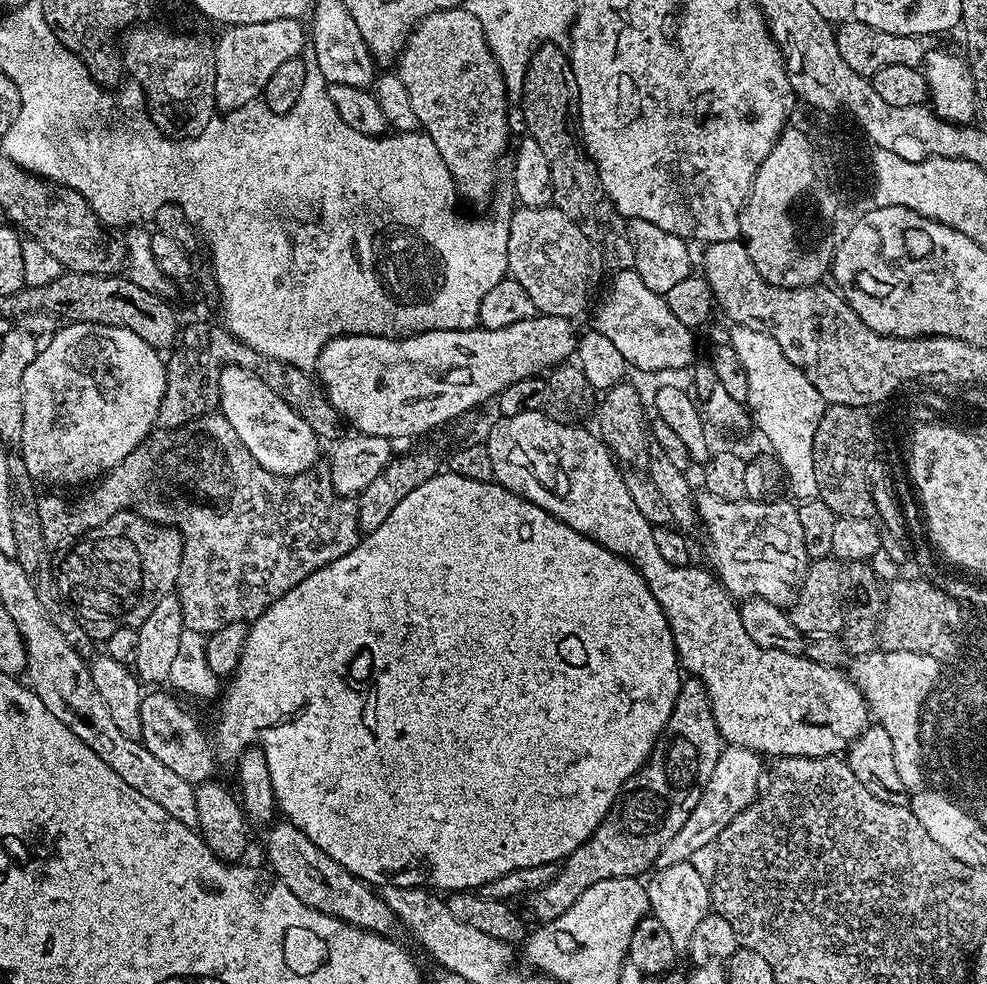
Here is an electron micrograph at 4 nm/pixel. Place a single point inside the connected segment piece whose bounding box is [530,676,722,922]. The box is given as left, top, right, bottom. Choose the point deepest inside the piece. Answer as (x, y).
(648, 812)

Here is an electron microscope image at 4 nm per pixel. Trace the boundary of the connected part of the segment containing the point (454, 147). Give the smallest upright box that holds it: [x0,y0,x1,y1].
[398,7,509,204]

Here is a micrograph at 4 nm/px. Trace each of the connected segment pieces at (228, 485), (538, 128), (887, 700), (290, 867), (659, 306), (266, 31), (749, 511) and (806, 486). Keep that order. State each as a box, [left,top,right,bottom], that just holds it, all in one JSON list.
[[36,411,362,634],[524,42,602,230],[846,650,942,790],[264,822,397,934],[592,269,695,372],[215,19,306,112],[694,490,810,606],[731,327,826,502]]

